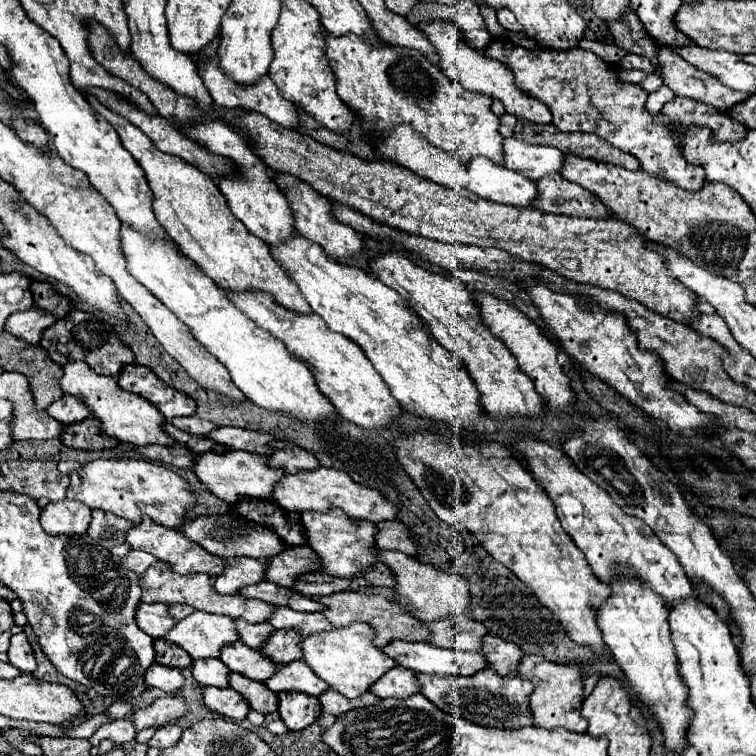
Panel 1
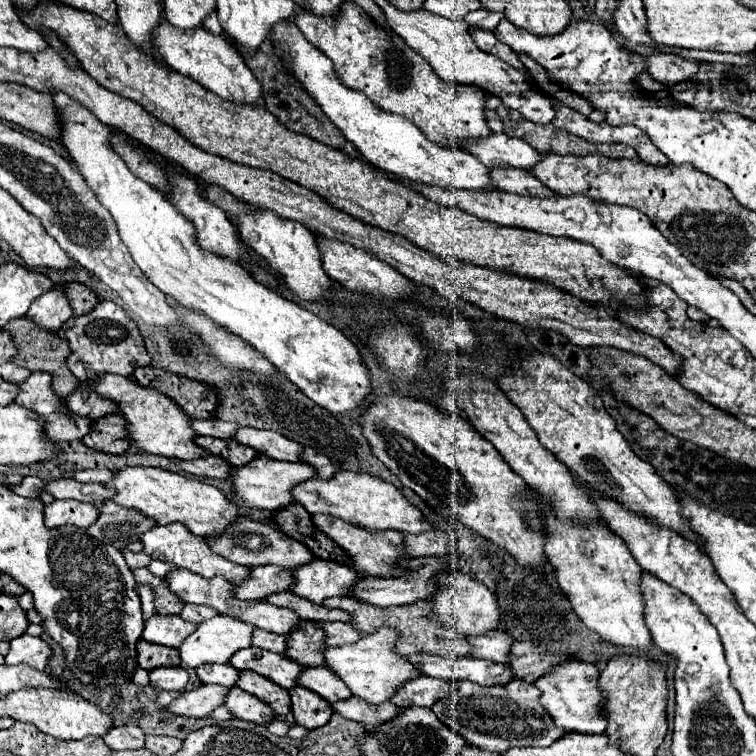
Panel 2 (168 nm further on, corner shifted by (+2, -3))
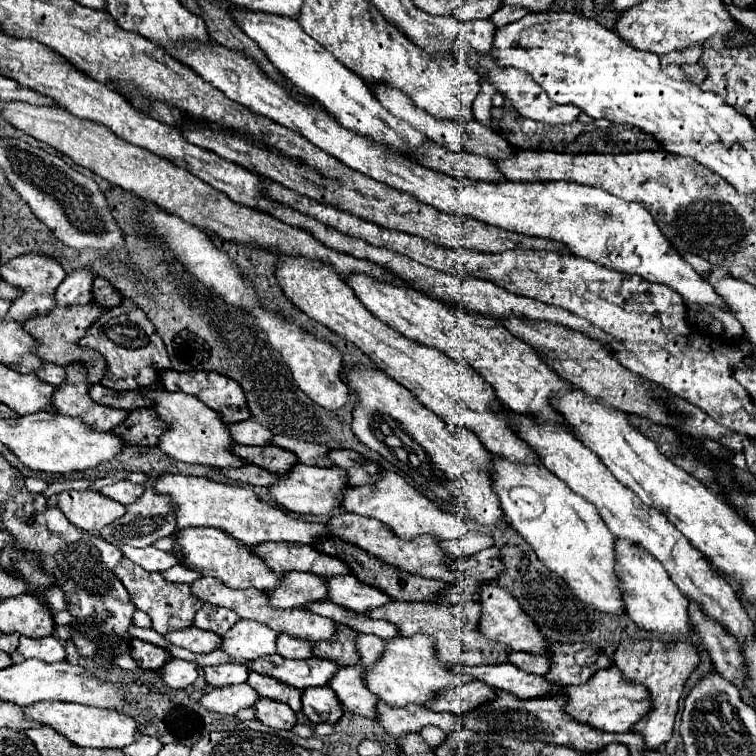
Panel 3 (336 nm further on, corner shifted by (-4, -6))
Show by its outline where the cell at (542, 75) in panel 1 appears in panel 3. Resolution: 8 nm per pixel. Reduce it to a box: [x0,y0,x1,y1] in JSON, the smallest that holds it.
[461,19,495,55]

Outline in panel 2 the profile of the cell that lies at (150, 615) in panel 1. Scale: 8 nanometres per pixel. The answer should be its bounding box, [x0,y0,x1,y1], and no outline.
[143,614,195,648]

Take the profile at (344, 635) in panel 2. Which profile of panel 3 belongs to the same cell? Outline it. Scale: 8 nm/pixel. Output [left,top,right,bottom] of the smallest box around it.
[357,633,385,665]

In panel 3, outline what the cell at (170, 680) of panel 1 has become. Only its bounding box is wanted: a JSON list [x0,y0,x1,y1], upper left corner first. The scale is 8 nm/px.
[161,659,197,689]

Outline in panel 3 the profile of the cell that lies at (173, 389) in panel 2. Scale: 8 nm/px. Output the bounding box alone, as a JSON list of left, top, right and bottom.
[175,371,251,425]

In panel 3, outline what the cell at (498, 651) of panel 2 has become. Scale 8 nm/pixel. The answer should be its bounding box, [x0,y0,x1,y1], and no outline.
[509,653,551,675]

